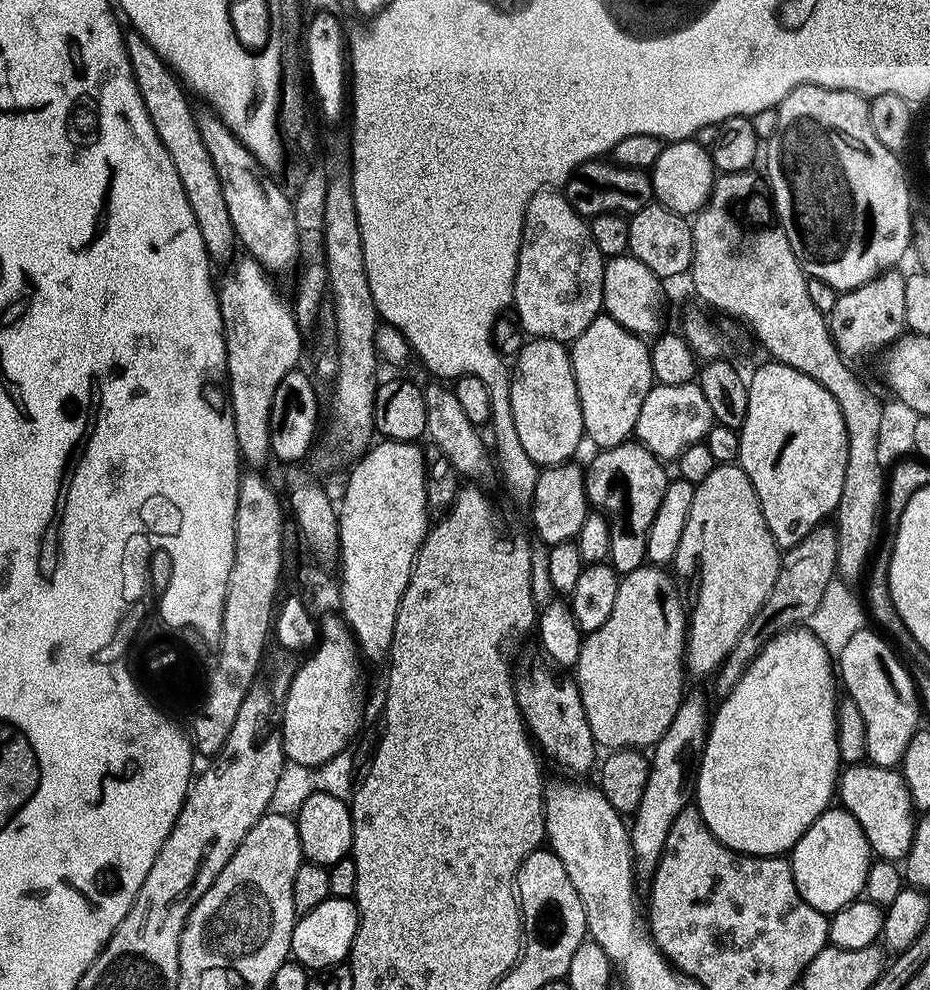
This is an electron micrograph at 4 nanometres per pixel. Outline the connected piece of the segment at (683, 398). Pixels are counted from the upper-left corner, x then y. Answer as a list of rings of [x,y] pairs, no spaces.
[[[693,382],[682,386],[656,384],[650,390],[650,394],[646,394],[646,402],[642,402],[642,410],[638,410],[634,436],[661,462],[672,462],[682,454],[686,446],[701,443],[713,427],[710,402],[706,402],[706,394],[702,394],[699,383]]]

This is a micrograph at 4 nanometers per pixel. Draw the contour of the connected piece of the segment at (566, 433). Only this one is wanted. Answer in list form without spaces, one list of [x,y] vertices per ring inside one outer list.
[[[532,338],[514,356],[516,368],[511,373],[510,406],[514,427],[526,454],[537,466],[551,466],[571,461],[584,436],[584,410],[578,398],[578,386],[569,349],[557,340]]]

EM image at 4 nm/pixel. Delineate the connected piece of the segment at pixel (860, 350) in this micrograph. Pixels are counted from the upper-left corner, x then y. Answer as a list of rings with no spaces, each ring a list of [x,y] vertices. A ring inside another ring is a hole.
[[[885,270],[879,276],[875,276],[870,282],[852,289],[851,292],[841,292],[834,302],[834,310],[827,317],[826,323],[829,332],[832,333],[832,340],[836,343],[836,349],[848,362],[854,361],[855,356],[868,356],[871,352],[887,349],[896,343],[901,336],[905,335],[906,318],[905,273],[900,270]]]

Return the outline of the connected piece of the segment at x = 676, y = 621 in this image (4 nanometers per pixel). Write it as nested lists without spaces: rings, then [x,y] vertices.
[[[641,566],[632,572],[623,573],[619,577],[616,599],[610,614],[603,624],[587,633],[583,637],[578,654],[578,662],[574,666],[574,679],[580,687],[580,696],[582,706],[585,707],[586,718],[588,719],[590,730],[593,732],[593,738],[601,749],[619,750],[619,749],[651,749],[660,740],[662,734],[674,722],[674,714],[678,714],[678,706],[686,695],[684,688],[684,676],[686,677],[686,641],[688,639],[688,620],[686,619],[686,604],[680,601],[680,596],[676,593],[676,584],[660,568],[648,568]]]

